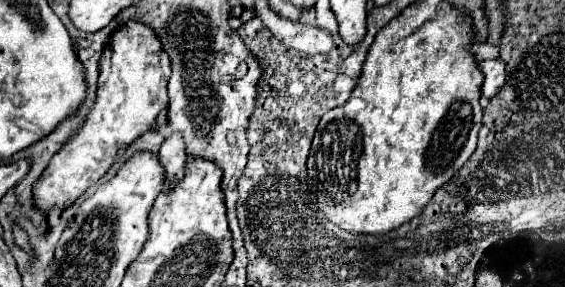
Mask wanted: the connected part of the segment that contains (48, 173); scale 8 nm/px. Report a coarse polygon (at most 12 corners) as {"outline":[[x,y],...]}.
{"outline":[[148,25],[114,31],[84,127],[32,187],[70,207],[152,129],[170,59]]}

